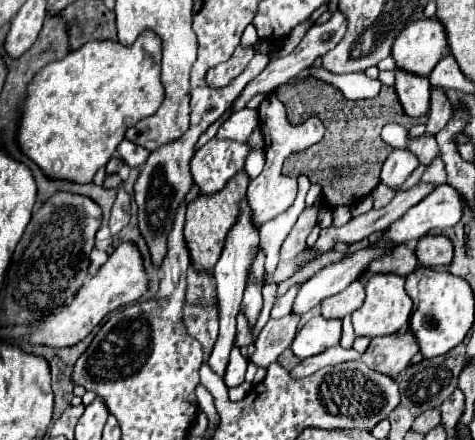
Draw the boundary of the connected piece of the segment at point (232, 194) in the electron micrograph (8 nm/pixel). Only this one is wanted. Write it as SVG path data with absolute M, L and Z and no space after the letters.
M239 172L233 180L229 180L229 184L221 192L217 192L217 196L209 196L209 200L195 198L193 202L187 204L185 242L187 242L189 256L191 256L191 264L197 272L207 272L207 274L213 272L213 268L221 256L221 250L225 246L225 238L241 214L239 202L245 198L247 186L249 186L247 174Z

